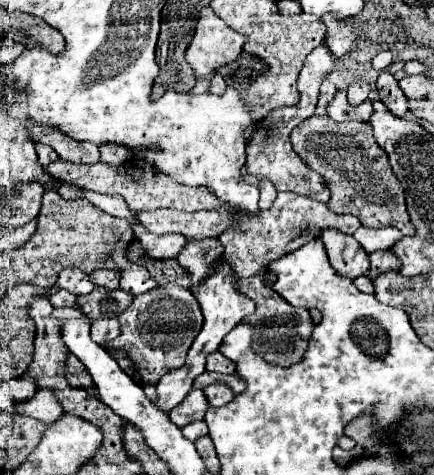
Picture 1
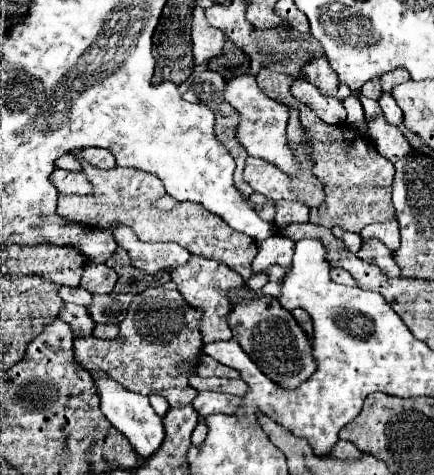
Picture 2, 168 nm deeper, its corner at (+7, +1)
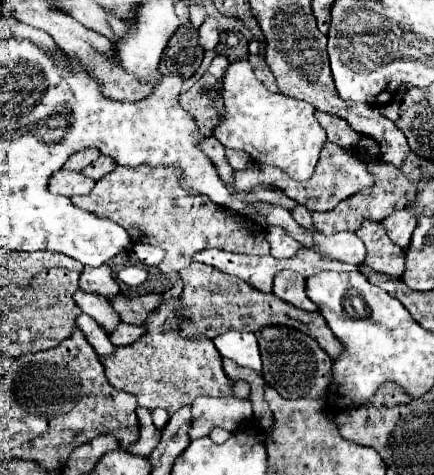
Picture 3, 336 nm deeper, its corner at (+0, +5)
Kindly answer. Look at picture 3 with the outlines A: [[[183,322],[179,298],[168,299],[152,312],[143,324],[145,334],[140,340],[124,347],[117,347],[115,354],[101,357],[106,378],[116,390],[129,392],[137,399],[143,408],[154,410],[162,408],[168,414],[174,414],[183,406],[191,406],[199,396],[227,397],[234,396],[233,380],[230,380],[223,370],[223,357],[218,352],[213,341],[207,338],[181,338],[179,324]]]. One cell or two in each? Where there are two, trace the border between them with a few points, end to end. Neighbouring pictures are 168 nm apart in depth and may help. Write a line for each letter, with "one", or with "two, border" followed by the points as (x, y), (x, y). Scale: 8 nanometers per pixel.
A: one

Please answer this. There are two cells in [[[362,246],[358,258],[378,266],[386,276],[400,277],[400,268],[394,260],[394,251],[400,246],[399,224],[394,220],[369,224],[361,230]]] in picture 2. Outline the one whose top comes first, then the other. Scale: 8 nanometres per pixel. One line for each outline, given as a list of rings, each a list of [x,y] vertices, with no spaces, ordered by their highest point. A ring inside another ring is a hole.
[[[396,219],[388,220],[388,222],[369,224],[369,226],[361,230],[360,235],[362,241],[368,239],[380,240],[392,251],[396,251],[400,246],[400,229]]]
[[[376,239],[362,241],[362,246],[357,252],[358,258],[378,266],[386,276],[400,277],[400,268],[394,260],[394,251],[389,250],[383,242]]]

